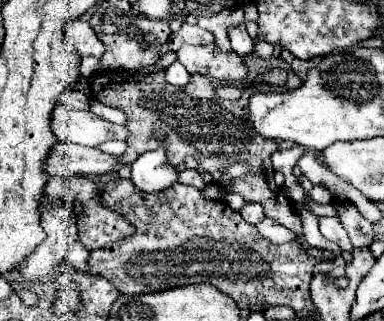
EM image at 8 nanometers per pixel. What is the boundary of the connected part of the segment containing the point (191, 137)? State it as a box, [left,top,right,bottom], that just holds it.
[91,71,323,259]

